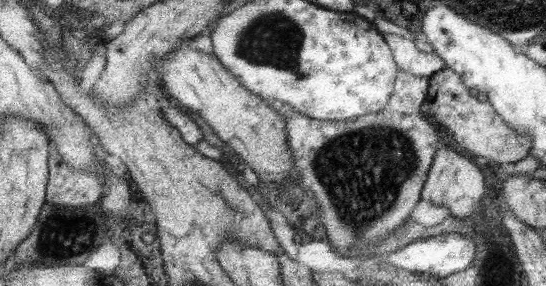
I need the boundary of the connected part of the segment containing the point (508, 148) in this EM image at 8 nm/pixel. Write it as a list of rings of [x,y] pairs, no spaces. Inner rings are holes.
[[[442,68],[428,78],[428,118],[434,118],[446,131],[452,135],[458,147],[462,147],[472,155],[486,157],[490,161],[501,163],[516,163],[530,151],[530,136],[518,134],[502,121],[502,118],[489,106],[480,105],[479,101],[470,95],[470,91],[462,80],[450,69]]]

